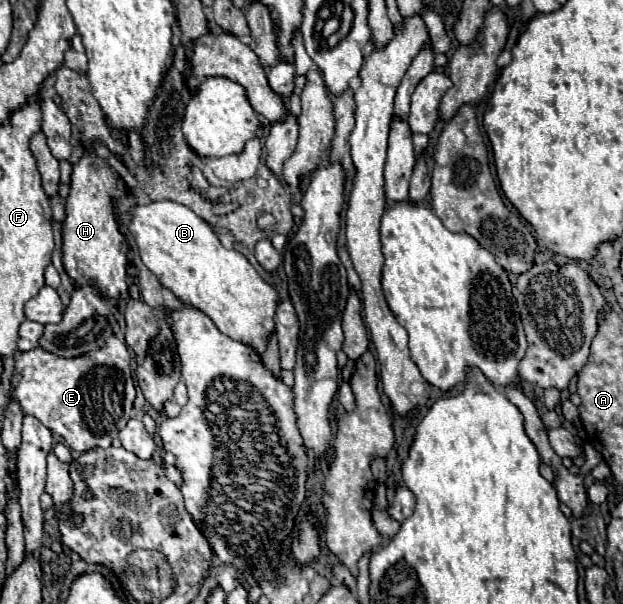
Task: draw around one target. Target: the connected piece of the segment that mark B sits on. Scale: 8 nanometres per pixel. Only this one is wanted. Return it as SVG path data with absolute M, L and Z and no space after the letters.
M163 200L137 206L129 230L135 234L143 264L159 276L179 300L203 310L231 340L239 340L265 354L269 338L275 330L273 316L279 296L249 260L235 248L225 248L211 226L183 204Z

